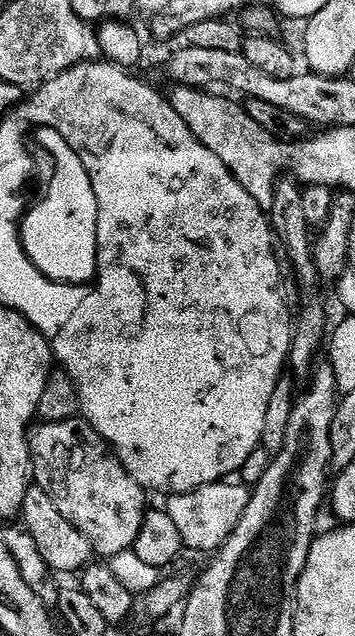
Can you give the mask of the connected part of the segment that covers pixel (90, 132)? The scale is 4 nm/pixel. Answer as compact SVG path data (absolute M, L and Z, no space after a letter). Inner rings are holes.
M84 59L64 73L44 81L17 109L18 116L36 126L58 131L63 144L75 155L87 176L95 198L95 212L103 212L103 221L107 221L107 225L119 217L119 265L103 265L103 277L94 278L99 285L99 293L95 293L95 297L91 297L91 301L87 301L75 317L71 317L71 325L63 329L59 350L53 357L58 364L59 361L63 364L60 365L62 372L73 379L82 416L101 434L125 471L137 479L143 490L162 495L191 493L194 489L230 478L230 473L238 474L249 455L262 446L265 411L269 411L269 399L273 399L273 391L279 378L284 376L291 355L293 317L287 314L287 305L279 290L279 261L275 258L276 246L268 214L257 207L257 203L253 203L253 195L249 195L237 179L233 179L229 167L225 167L225 163L221 163L221 159L217 159L217 155L213 155L213 151L209 151L209 147L202 145L193 131L185 127L185 119L173 111L170 100L164 94L162 97L153 86L138 81L130 68L114 65L106 59L98 60Z

